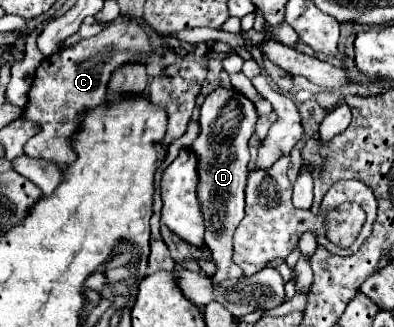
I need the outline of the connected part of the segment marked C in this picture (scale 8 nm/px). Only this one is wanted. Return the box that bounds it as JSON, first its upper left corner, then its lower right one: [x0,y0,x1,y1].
[23,22,153,168]

